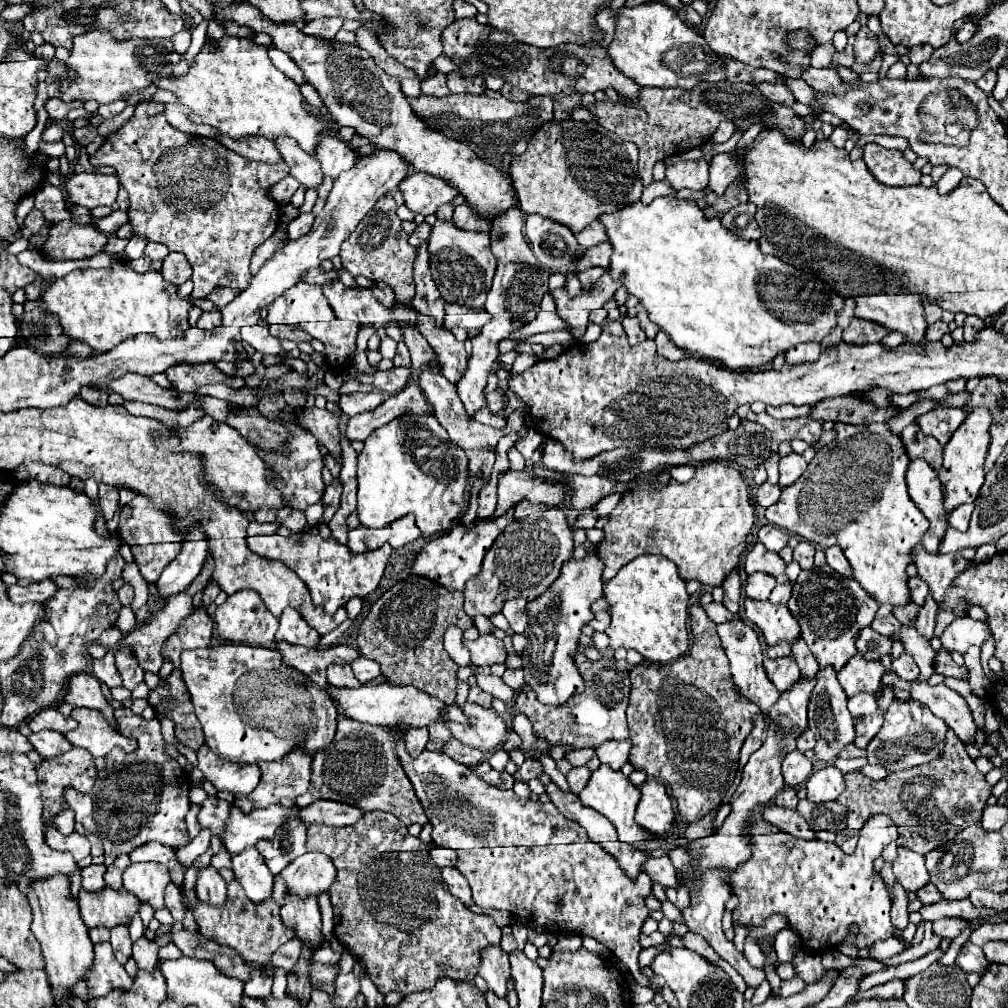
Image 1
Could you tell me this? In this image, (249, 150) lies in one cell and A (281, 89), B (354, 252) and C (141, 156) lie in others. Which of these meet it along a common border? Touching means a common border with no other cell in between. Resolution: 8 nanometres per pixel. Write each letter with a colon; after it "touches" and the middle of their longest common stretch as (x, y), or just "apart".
A: touches (248, 138)
B: apart
C: touches (250, 159)

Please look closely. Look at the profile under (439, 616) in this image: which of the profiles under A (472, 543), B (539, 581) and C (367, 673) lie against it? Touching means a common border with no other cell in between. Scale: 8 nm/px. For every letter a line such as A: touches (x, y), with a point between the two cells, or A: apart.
A: touches (435, 581)
B: touches (463, 606)
C: touches (373, 660)

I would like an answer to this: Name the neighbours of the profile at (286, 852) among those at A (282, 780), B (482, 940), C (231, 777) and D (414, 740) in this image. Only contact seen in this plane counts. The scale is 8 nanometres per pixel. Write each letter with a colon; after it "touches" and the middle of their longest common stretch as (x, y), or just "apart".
A: apart
B: touches (305, 838)
C: apart
D: apart

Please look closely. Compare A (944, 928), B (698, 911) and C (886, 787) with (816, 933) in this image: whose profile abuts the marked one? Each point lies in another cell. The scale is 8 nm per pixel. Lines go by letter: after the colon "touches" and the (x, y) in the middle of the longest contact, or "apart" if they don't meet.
A: apart
B: touches (744, 861)
C: touches (877, 814)

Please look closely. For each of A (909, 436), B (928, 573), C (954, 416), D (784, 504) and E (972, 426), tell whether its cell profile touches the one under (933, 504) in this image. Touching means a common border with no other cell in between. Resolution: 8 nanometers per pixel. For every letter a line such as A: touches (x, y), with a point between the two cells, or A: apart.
A: touches (926, 462)
B: touches (929, 552)
C: apart
D: touches (915, 504)
E: touches (942, 493)

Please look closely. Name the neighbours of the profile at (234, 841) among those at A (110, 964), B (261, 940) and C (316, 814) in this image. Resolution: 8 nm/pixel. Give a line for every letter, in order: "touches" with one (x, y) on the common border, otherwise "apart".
A: apart
B: apart
C: touches (300, 816)

